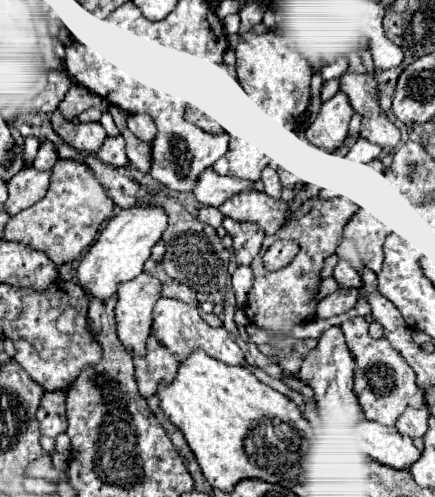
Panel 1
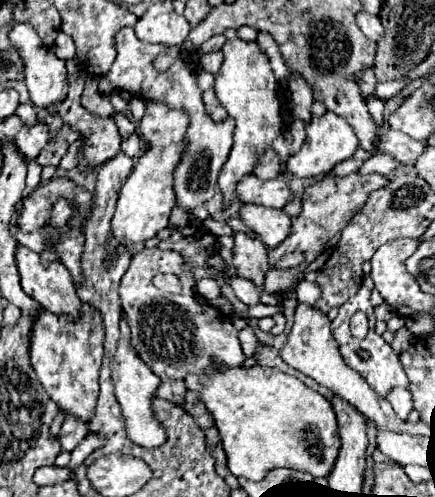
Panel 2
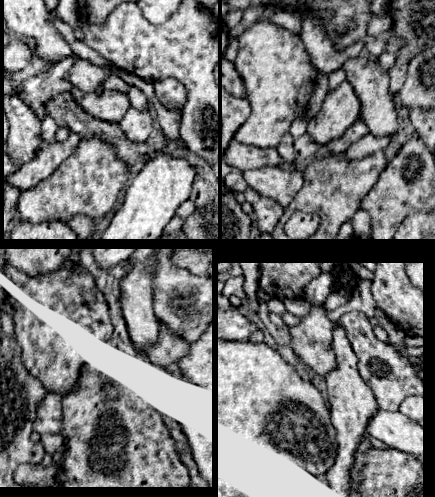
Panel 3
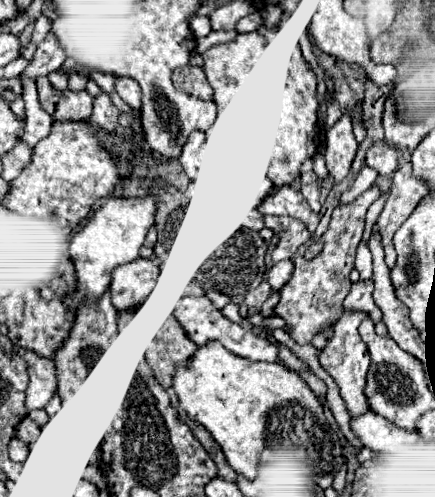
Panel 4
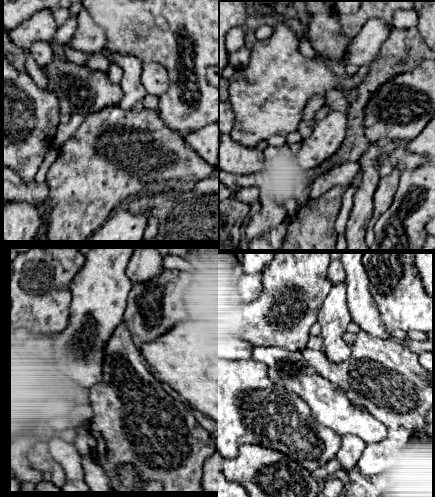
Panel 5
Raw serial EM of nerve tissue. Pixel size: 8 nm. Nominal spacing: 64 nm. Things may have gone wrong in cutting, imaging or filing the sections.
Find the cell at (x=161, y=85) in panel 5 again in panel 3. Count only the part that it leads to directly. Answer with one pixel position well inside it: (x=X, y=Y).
(x=172, y=94)

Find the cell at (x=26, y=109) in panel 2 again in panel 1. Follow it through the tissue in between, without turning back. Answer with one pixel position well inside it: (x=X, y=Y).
(x=77, y=101)

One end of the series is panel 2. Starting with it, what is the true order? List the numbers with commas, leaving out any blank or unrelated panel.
2, 3, 1, 4, 5

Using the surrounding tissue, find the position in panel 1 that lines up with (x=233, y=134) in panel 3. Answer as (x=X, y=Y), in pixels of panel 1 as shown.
(x=209, y=173)

